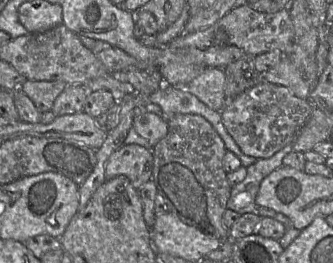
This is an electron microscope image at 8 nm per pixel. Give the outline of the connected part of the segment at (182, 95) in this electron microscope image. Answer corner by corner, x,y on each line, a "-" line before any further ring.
163,84
148,99
150,102
145,106
145,111
160,115
166,120
177,114
197,114
204,117
222,138
227,150
240,159
242,166
248,167
257,160
241,151
226,131
220,112
209,108
184,87

